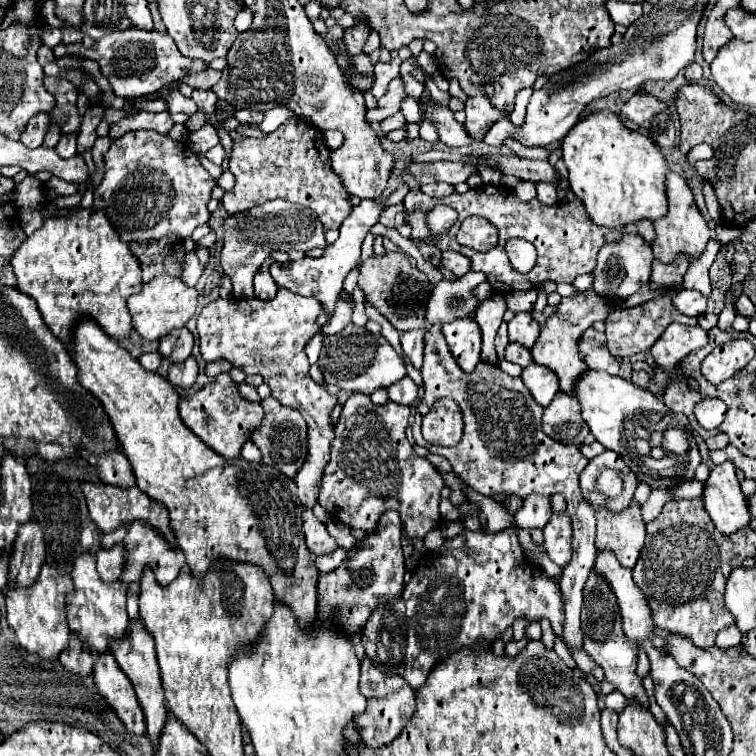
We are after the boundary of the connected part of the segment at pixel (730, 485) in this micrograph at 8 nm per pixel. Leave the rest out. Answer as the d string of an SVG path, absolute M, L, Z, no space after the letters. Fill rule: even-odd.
M724 462L712 468L702 498L714 526L724 536L730 536L750 526L752 514L750 514L748 498L744 496L740 482L736 478L734 462L732 464Z

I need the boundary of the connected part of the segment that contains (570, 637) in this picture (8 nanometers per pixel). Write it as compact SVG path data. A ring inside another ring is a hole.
M432 324L432 328L426 330L424 334L424 366L422 366L422 380L424 380L424 398L420 400L418 408L416 408L416 420L412 424L412 432L414 432L414 442L424 446L426 450L430 450L432 454L440 454L446 456L454 468L454 472L476 492L484 494L484 496L494 496L494 494L514 494L520 498L526 498L528 494L542 494L542 496L552 496L552 494L564 494L566 502L568 502L568 514L572 518L572 530L574 530L574 538L572 538L572 558L570 562L562 568L562 580L560 580L560 594L562 594L562 602L564 602L564 642L570 654L574 654L576 650L582 648L582 628L580 628L580 606L582 606L582 588L586 582L586 576L590 574L590 568L594 566L596 560L596 546L594 546L594 536L596 536L596 512L594 508L590 508L590 504L584 500L582 490L580 490L580 472L586 468L588 458L582 456L582 452L576 446L568 446L568 444L560 444L556 440L552 440L550 436L546 436L542 432L542 406L538 406L536 400L532 400L532 394L528 392L528 388L524 386L524 382L520 378L512 378L506 372L500 370L500 366L492 364L492 362L480 362L474 372L466 374L454 360L446 338L442 336L442 324ZM448 396L452 400L458 402L458 406L462 408L464 414L464 434L462 440L452 446L452 448L444 448L444 446L432 446L428 444L422 434L420 434L420 424L422 418L426 416L426 412L430 410L430 406L442 398Z

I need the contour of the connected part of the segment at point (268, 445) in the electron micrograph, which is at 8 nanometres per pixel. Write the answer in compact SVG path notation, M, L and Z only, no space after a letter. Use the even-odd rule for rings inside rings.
M272 396L264 398L262 408L266 412L262 424L252 432L252 442L260 448L262 452L262 460L274 468L278 468L282 474L294 478L298 474L298 470L302 468L304 460L306 460L306 450L308 450L308 424L304 420L304 416L290 406L282 406L278 400L274 400Z

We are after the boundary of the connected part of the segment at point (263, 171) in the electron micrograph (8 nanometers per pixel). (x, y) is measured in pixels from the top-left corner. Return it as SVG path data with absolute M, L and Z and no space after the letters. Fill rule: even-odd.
M298 116L286 120L278 130L264 138L244 138L234 144L230 172L236 176L236 186L222 198L230 216L248 212L268 200L282 198L312 208L320 216L324 228L330 230L340 228L342 220L352 212L350 194L346 192L342 178L332 168L330 148L326 146L322 132Z

